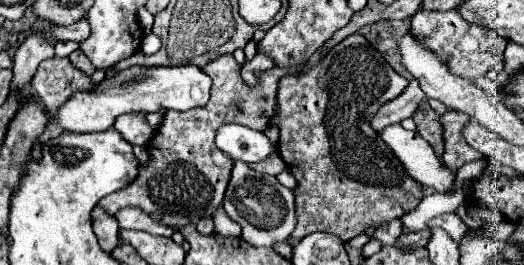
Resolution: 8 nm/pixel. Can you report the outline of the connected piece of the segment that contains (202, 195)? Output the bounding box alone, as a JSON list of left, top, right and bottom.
[98,53,302,231]

